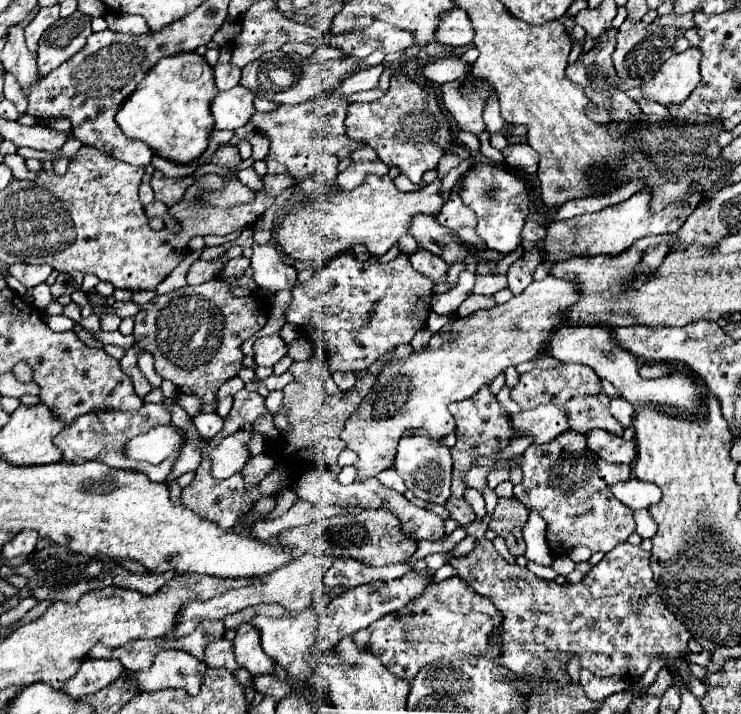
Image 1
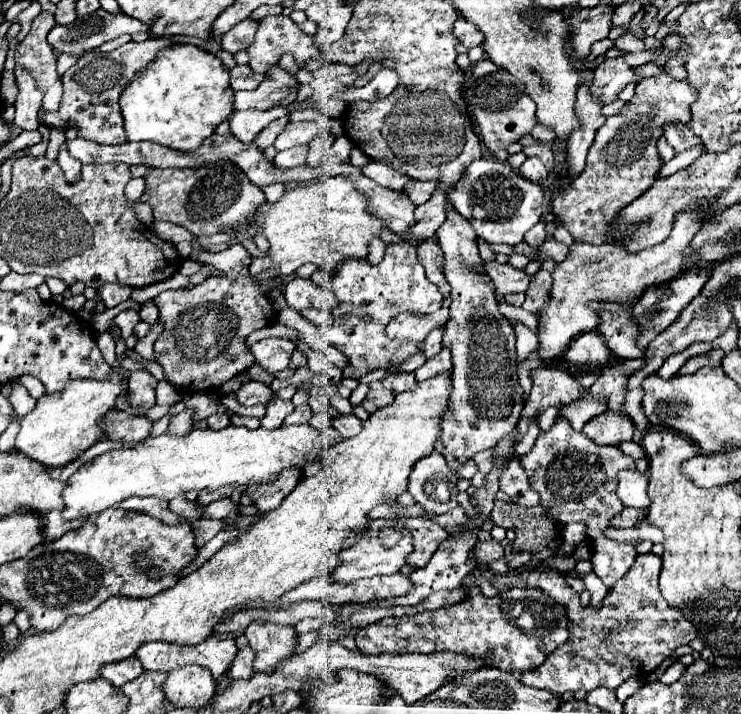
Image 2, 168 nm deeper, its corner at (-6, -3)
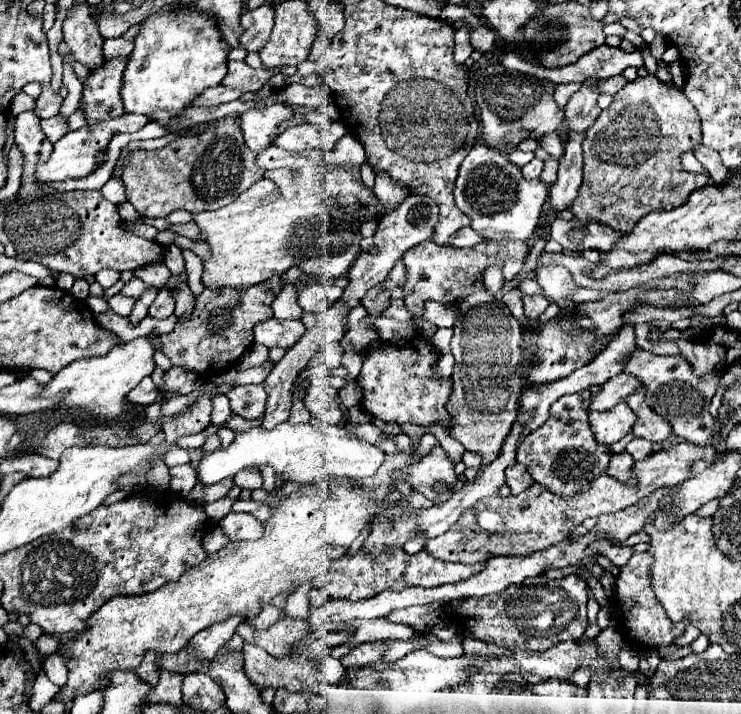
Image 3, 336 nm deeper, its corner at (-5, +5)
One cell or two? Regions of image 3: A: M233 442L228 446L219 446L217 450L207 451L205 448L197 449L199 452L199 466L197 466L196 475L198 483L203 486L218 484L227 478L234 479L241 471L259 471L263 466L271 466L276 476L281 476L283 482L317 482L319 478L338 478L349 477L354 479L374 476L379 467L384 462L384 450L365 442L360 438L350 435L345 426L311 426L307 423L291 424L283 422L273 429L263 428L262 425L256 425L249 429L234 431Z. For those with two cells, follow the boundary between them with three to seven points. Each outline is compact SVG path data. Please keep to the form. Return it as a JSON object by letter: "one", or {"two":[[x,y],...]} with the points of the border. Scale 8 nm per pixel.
{"A":"one"}

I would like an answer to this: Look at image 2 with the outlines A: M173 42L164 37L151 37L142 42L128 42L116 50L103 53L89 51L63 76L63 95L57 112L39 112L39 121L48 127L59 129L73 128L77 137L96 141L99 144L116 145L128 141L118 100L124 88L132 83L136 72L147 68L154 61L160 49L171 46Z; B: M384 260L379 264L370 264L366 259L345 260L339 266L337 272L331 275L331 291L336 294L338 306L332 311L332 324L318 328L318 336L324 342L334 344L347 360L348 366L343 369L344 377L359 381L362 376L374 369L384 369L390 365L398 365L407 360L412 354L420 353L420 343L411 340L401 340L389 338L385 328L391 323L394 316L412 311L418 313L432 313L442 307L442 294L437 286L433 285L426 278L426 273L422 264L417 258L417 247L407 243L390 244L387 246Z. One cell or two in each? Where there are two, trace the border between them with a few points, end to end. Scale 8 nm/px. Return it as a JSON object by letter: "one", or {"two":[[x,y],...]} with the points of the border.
{"A":"one","B":"one"}

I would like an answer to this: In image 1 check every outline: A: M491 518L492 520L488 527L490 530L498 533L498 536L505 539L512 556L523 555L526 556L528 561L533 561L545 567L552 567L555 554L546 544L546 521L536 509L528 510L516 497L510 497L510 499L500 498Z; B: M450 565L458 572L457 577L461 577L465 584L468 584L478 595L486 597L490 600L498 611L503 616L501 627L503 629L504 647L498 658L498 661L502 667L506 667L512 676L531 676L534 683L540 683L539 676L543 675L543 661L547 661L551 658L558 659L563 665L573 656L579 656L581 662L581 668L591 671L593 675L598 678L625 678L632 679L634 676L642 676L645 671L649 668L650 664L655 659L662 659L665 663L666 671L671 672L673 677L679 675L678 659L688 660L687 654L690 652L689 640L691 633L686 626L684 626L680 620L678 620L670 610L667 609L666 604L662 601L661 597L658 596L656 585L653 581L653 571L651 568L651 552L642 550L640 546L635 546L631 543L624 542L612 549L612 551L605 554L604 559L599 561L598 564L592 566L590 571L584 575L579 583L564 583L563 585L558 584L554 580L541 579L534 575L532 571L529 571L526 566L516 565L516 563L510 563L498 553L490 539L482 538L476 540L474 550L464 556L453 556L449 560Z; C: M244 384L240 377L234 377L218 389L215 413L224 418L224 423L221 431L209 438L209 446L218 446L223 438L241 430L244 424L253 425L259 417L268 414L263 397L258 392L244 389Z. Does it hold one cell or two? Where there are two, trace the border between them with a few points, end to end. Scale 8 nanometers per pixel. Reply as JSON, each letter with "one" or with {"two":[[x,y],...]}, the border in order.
{"A":{"two":[[529,510],[525,523],[521,527],[521,535],[525,544],[524,555]]},"B":"one","C":{"two":[[243,388],[232,396],[232,404],[224,418]]}}

